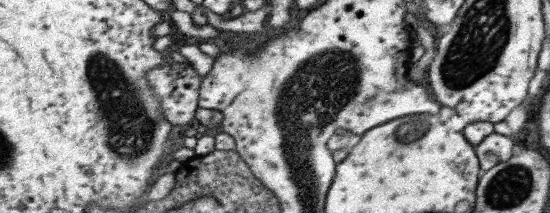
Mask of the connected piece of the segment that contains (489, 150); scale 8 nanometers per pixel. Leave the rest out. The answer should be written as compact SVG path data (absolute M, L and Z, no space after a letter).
M496 132L487 135L473 151L477 155L479 167L487 170L494 165L509 159L514 152L511 136L504 136Z

